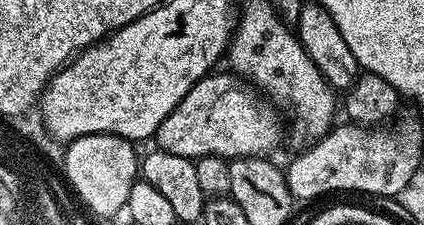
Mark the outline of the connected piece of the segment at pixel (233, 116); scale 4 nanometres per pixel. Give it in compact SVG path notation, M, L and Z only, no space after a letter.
M212 72L197 83L196 86L191 87L191 91L184 96L181 100L181 104L177 104L177 108L173 108L173 112L169 112L169 116L161 122L161 128L157 128L157 132L155 133L155 137L153 139L154 145L165 152L173 152L173 156L185 156L186 158L190 158L192 160L198 160L200 158L204 158L205 156L213 156L214 154L218 158L225 158L228 160L232 158L262 158L264 156L274 155L274 150L278 148L279 141L283 138L283 130L285 134L285 126L282 126L282 124L275 119L274 112L276 113L276 111L269 105L268 99L264 97L264 95L260 93L256 87L252 86L250 82L236 76L234 73L219 73L220 72Z

